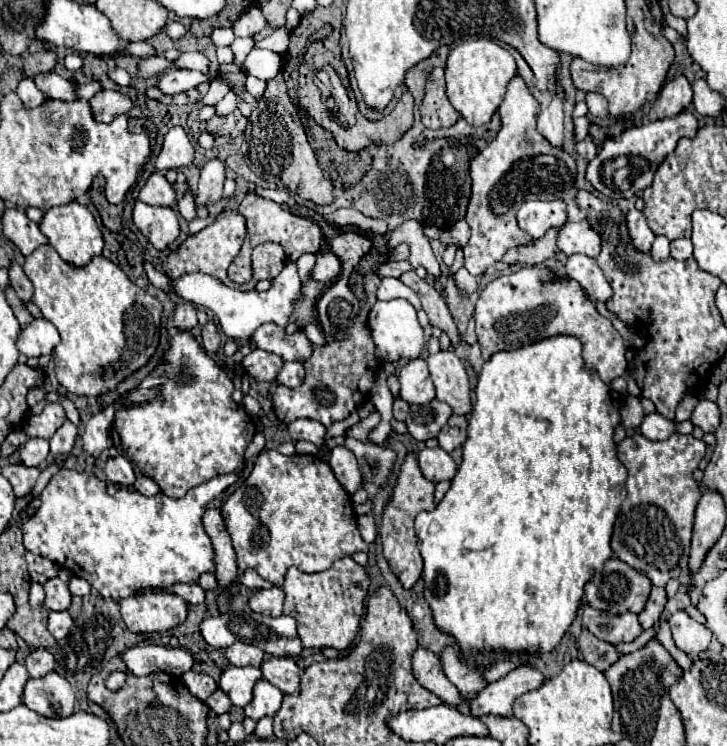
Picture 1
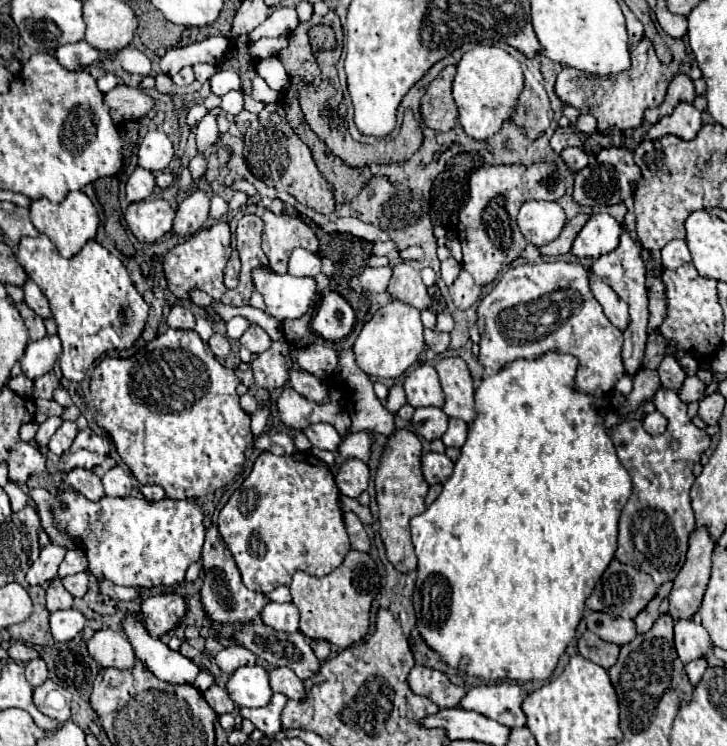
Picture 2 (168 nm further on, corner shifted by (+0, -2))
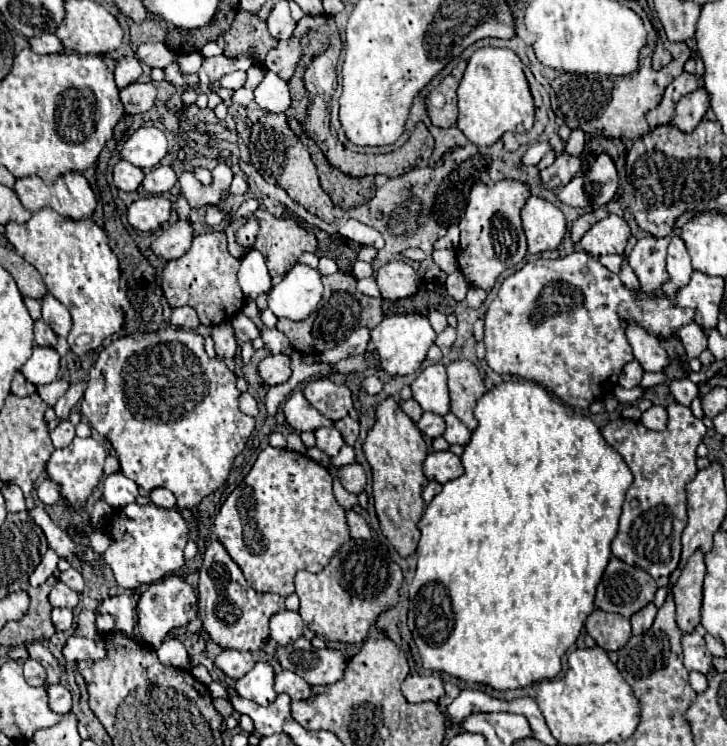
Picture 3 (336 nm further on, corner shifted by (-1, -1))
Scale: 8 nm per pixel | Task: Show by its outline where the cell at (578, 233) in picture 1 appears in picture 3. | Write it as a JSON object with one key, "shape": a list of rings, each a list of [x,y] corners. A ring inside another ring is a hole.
{"shape":[[[610,214],[608,218],[594,224],[582,236],[580,246],[592,256],[622,254],[630,236],[632,234],[630,234],[630,226],[626,224],[626,220],[616,216],[616,214]]]}

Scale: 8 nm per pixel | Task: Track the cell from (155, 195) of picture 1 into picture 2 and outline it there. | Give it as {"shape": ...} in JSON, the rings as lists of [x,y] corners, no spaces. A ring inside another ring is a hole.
{"shape":[[[137,167],[133,171],[133,175],[127,179],[127,189],[125,189],[127,199],[129,201],[143,201],[153,193],[155,187],[157,187],[155,185],[155,175],[151,171],[147,171],[147,169]]]}

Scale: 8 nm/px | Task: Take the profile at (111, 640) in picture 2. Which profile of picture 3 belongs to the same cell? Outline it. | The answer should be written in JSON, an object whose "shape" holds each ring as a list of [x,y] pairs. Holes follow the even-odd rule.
{"shape":[[[70,636],[62,648],[62,654],[70,662],[100,660],[102,656],[106,656],[106,644],[94,642],[88,638],[80,638],[80,636]]]}

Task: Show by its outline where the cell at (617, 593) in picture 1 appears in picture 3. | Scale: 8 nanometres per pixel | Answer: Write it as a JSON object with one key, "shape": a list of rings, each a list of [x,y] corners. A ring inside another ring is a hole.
{"shape":[[[610,558],[596,590],[596,608],[630,618],[654,600],[656,588],[648,572],[624,564],[618,558]]]}

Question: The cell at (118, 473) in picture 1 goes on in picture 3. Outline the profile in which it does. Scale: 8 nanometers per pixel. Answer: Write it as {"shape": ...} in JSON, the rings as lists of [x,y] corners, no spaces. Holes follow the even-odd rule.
{"shape":[[[116,472],[116,474],[110,474],[104,478],[104,486],[102,486],[102,494],[104,494],[104,500],[120,510],[124,508],[126,504],[132,504],[136,502],[138,498],[138,486],[136,482],[132,482],[130,478],[126,478],[122,472]]]}

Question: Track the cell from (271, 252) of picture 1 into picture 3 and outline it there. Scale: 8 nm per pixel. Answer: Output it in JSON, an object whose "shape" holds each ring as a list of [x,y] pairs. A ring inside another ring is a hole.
{"shape":[[[222,230],[194,236],[192,248],[182,258],[170,260],[170,264],[166,264],[164,268],[162,288],[170,308],[192,306],[198,312],[200,322],[204,326],[218,326],[222,322],[228,322],[244,306],[244,294],[236,278],[238,266],[240,260],[232,258],[230,252],[226,250],[226,234]]]}

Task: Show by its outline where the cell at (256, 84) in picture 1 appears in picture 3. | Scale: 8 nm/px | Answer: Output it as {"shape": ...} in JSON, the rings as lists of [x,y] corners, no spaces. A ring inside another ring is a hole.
{"shape":[[[266,72],[260,86],[254,90],[256,104],[266,112],[286,112],[290,106],[288,84],[274,72]]]}

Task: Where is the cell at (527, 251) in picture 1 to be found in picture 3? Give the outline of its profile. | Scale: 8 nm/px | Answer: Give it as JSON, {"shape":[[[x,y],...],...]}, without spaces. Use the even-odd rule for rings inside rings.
{"shape":[[[598,208],[598,210],[592,210],[592,212],[588,212],[588,214],[582,214],[582,216],[574,222],[574,226],[572,226],[572,230],[570,230],[572,240],[578,242],[598,220],[602,220],[602,218],[606,218],[606,216],[608,216],[608,210],[606,210],[606,208]]]}

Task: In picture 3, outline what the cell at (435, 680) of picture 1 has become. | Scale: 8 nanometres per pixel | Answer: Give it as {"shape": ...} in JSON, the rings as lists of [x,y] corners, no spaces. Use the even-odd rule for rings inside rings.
{"shape":[[[408,676],[402,684],[408,702],[436,702],[444,696],[444,684],[438,676]]]}

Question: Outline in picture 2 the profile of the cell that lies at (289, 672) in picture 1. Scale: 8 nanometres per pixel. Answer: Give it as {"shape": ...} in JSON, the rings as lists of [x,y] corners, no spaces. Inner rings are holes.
{"shape":[[[275,667],[269,673],[269,681],[271,681],[271,689],[275,693],[283,693],[289,699],[301,699],[301,697],[305,697],[303,681],[289,667]]]}

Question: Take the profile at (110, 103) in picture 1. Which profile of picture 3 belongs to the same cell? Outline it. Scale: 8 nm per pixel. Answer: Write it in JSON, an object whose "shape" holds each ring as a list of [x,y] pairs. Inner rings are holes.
{"shape":[[[134,82],[134,84],[130,84],[130,86],[126,86],[126,88],[120,90],[120,98],[122,98],[124,110],[128,114],[144,114],[154,104],[156,88],[154,88],[154,84]]]}

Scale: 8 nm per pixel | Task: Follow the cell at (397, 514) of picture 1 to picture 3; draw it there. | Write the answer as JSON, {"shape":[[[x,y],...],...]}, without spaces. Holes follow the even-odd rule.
{"shape":[[[388,396],[376,408],[376,420],[364,440],[364,456],[372,468],[372,496],[382,534],[394,544],[400,556],[410,556],[420,540],[418,520],[424,514],[422,488],[428,482],[422,474],[422,462],[426,458],[426,442],[418,426],[404,414],[400,404]]]}

